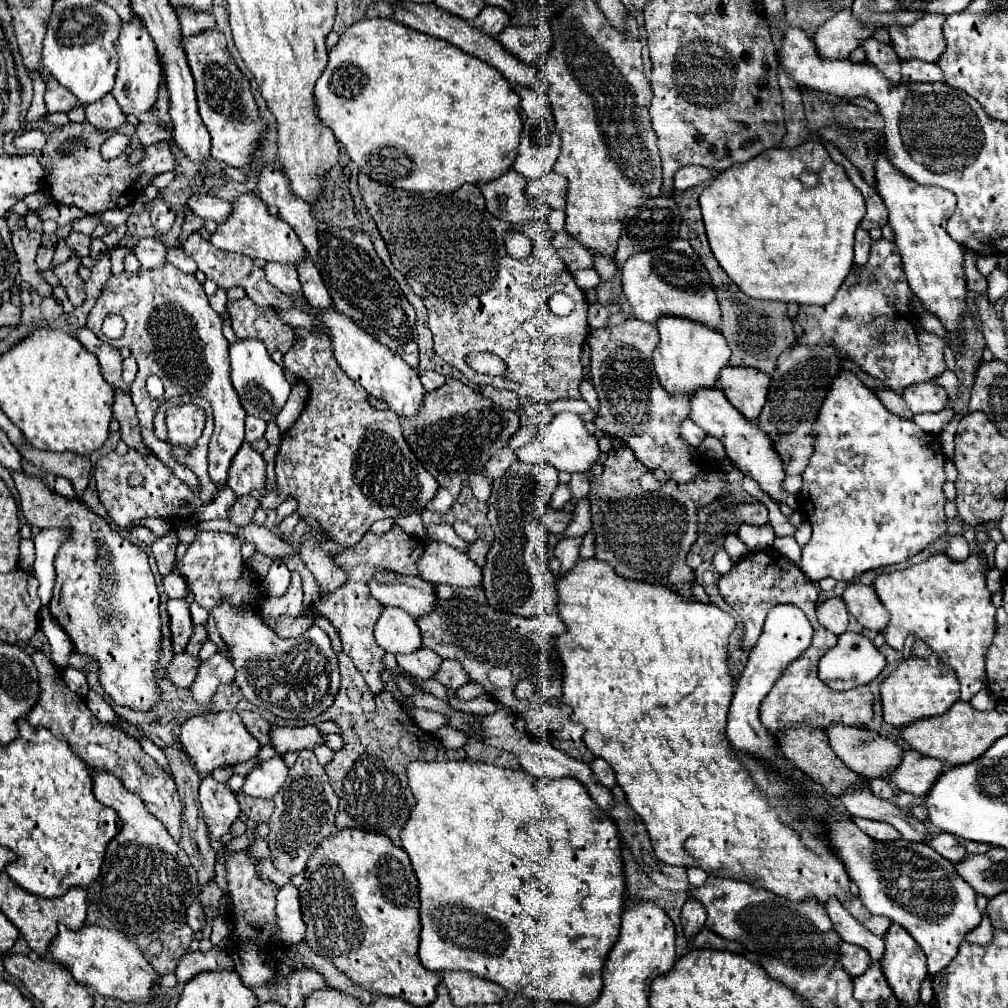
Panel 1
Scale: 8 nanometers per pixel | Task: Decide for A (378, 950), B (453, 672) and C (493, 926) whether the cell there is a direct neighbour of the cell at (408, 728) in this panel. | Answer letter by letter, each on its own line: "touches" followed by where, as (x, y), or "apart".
A: touches (373, 832)
B: apart
C: touches (412, 790)

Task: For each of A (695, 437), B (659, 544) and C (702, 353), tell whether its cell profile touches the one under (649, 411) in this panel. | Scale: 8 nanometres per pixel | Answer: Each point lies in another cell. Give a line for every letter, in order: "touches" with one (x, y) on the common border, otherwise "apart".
A: touches (682, 436)
B: touches (637, 458)
C: touches (654, 370)

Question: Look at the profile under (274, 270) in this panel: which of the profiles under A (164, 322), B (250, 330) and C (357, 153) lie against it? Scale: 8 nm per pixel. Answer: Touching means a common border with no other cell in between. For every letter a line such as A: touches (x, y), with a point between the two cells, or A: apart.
A: apart
B: apart
C: apart

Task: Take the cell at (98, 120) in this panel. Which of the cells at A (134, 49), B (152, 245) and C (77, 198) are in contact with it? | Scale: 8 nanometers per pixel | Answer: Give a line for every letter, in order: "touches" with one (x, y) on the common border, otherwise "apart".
A: touches (118, 104)
B: apart
C: touches (97, 127)

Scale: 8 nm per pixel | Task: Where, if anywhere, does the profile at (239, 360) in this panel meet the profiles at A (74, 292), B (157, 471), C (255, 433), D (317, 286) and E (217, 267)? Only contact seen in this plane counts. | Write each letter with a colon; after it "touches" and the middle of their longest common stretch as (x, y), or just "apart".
A: apart
B: apart
C: touches (258, 417)
D: apart
E: apart

